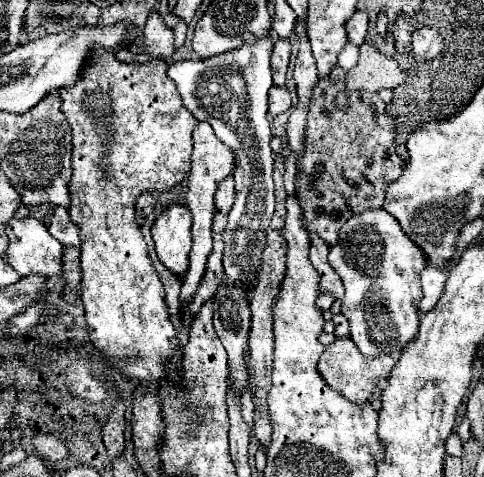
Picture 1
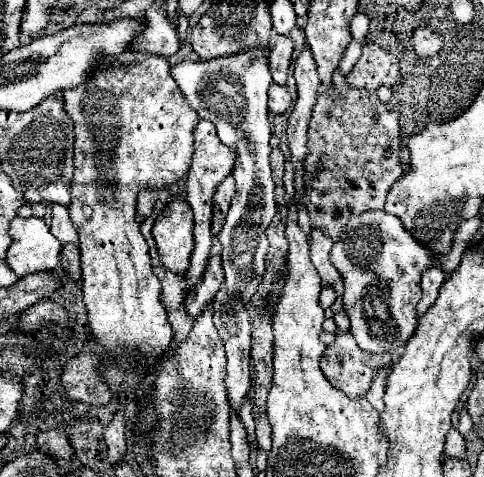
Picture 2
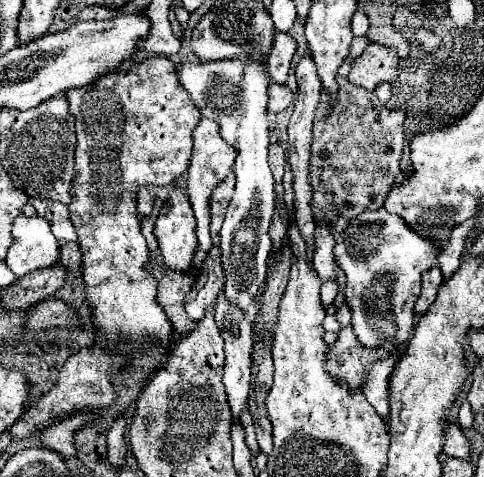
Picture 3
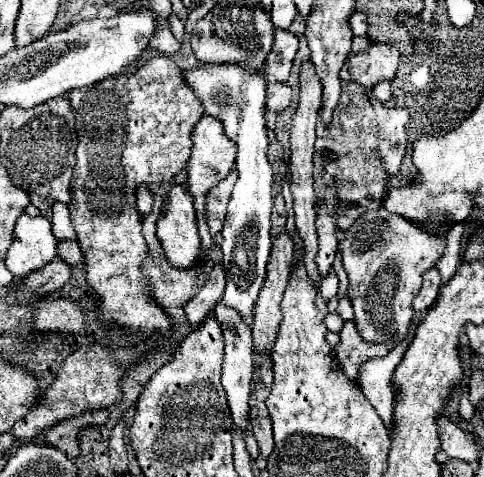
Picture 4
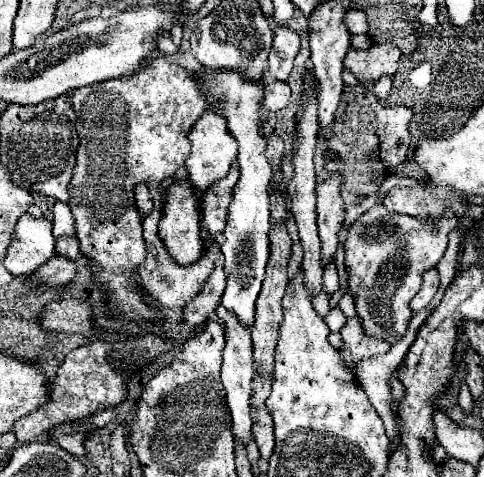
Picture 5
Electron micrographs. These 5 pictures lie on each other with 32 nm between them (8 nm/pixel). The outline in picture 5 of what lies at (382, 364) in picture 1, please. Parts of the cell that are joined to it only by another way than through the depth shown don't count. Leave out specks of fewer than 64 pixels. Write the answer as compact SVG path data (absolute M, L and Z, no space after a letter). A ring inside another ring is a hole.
M358 316L348 318L348 322L340 330L340 334L344 340L344 348L340 350L340 354L344 356L344 362L350 368L354 368L354 364L362 358L378 356L378 354L384 354L390 350L390 344L386 340L366 336L366 332L362 328L362 320Z

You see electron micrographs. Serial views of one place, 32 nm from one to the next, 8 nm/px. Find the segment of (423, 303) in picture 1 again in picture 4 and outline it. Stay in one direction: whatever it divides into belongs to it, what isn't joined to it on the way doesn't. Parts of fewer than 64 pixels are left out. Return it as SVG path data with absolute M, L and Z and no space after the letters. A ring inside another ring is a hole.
M436 268L432 270L426 270L424 272L424 284L422 284L422 290L418 292L418 296L412 300L412 308L414 312L420 312L420 310L426 310L432 306L436 294L440 290L440 274Z

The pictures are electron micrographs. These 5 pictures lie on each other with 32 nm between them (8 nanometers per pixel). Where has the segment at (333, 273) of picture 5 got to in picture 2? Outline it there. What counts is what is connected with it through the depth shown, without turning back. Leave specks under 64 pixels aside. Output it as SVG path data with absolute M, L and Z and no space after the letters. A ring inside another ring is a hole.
M324 284L324 286L322 286L322 294L320 294L320 306L322 306L324 310L328 310L328 308L334 304L334 300L336 300L336 290L334 290L334 286L332 286L332 284Z

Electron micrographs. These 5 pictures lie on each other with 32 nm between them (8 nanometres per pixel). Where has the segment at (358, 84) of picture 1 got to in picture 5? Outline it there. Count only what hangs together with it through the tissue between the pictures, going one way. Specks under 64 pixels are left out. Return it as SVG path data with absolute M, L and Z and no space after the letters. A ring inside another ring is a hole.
M372 44L368 50L350 46L344 68L360 80L380 80L380 76L394 76L398 70L400 50L392 44Z

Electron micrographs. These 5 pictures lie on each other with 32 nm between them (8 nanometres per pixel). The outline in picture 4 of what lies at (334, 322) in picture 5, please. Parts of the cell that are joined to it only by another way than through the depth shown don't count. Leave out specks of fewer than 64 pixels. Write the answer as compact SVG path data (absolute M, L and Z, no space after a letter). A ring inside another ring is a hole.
M330 312L326 318L324 318L324 324L330 332L340 332L340 328L344 326L344 318L338 314L338 312Z

